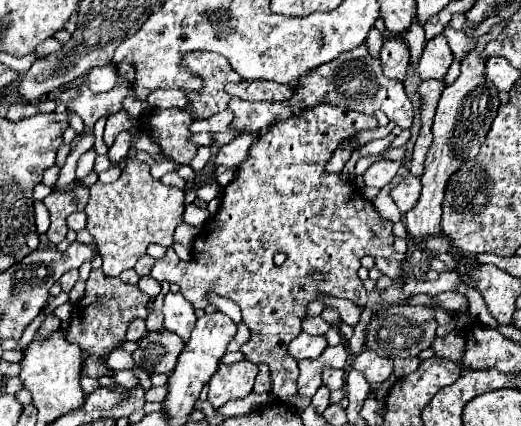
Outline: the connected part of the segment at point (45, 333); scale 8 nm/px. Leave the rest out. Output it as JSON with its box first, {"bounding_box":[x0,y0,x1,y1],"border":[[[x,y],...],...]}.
{"bounding_box":[34,315,61,340],"border":[[[49,315],[37,330],[34,339],[42,340],[42,338],[47,338],[54,330],[59,329],[60,324],[61,322],[58,317]]]}

